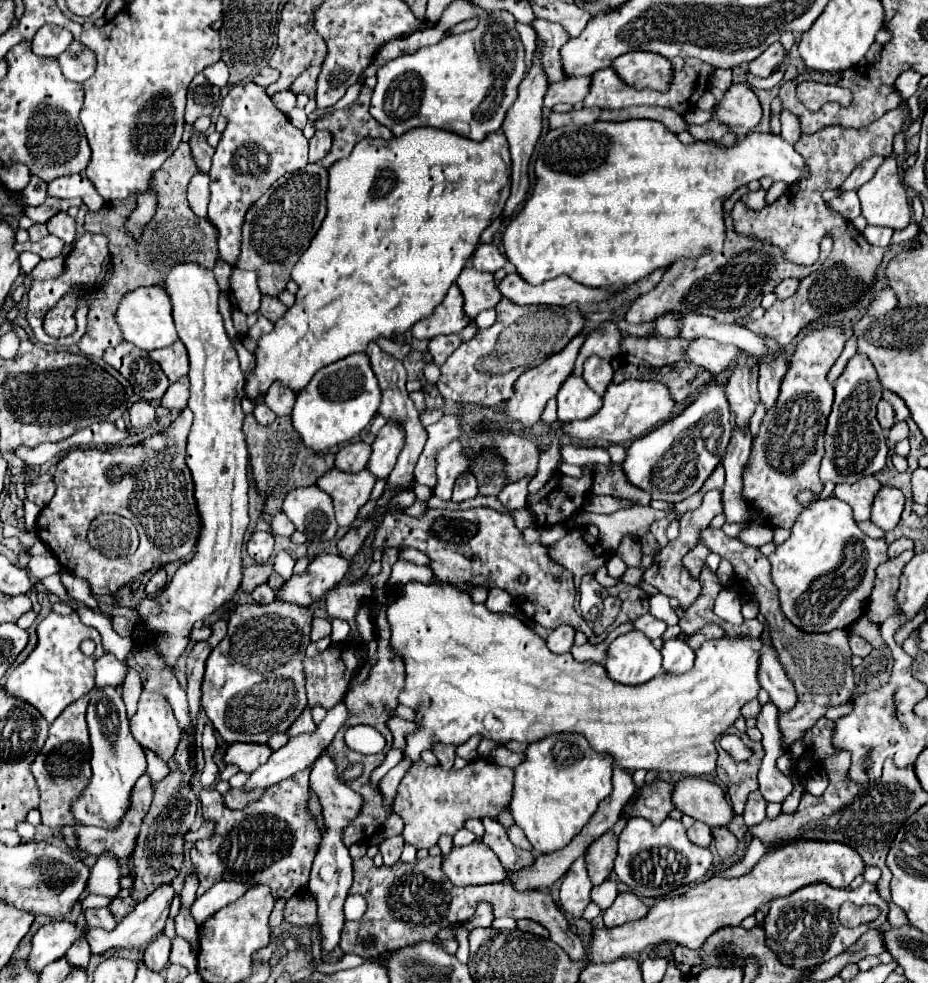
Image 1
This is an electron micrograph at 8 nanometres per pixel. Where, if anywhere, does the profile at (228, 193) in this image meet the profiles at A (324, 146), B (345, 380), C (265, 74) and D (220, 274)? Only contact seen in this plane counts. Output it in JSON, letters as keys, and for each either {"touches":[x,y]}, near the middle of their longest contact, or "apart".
{"A":{"touches":[308,151]},"B":"apart","C":{"touches":[258,84]},"D":{"touches":[226,261]}}

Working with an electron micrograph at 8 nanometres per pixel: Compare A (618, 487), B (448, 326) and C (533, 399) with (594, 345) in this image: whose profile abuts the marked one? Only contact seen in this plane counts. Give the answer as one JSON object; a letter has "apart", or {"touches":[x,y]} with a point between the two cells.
{"A":"apart","B":"apart","C":{"touches":[578,352]}}

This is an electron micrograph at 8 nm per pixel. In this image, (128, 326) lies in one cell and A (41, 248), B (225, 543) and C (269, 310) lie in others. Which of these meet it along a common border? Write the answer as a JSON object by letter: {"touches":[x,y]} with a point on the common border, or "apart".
{"A":"apart","B":{"touches":[172,311]},"C":"apart"}

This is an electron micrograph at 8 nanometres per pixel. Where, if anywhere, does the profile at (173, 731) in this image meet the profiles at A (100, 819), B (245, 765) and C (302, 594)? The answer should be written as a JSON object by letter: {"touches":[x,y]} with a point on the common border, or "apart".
{"A":{"touches":[133,735]},"B":"apart","C":"apart"}

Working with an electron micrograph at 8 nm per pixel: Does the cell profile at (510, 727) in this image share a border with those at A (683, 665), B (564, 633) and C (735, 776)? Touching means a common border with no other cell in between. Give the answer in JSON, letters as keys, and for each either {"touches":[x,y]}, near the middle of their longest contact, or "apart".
{"A":{"touches":[684,671]},"B":{"touches":[554,651]},"C":{"touches":[716,762]}}

